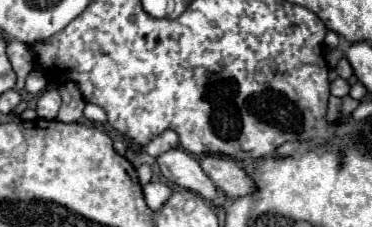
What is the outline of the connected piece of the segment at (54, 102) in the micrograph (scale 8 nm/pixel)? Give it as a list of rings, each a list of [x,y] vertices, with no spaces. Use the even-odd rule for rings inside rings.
[[[45,90],[37,102],[37,116],[45,120],[55,120],[61,106],[61,94],[59,90]]]

